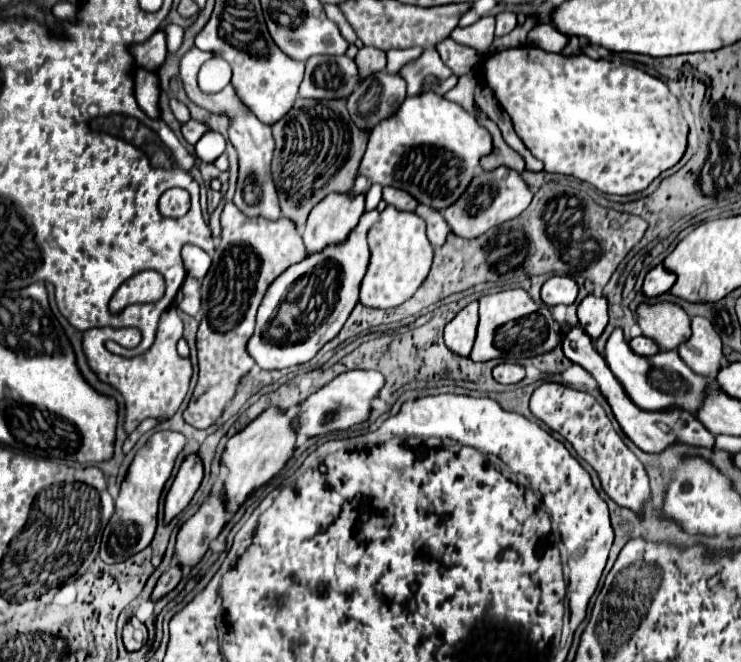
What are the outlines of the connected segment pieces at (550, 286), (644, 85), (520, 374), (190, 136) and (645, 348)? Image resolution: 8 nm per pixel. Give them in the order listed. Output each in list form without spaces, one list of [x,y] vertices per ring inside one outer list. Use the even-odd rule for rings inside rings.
[[[552,276],[542,286],[542,302],[548,306],[556,304],[572,304],[578,296],[578,286],[568,276]]]
[[[520,46],[520,48],[510,48],[510,50],[504,50],[496,56],[490,56],[482,62],[482,76],[484,80],[488,82],[488,86],[492,88],[496,100],[500,102],[500,106],[510,114],[512,122],[514,122],[514,128],[516,128],[516,134],[520,136],[520,140],[524,142],[524,146],[538,158],[544,162],[544,172],[554,172],[554,174],[566,174],[566,176],[574,176],[582,182],[588,182],[592,184],[594,188],[598,188],[600,192],[604,194],[614,194],[614,196],[630,196],[630,194],[636,194],[636,192],[642,192],[646,190],[654,178],[658,178],[662,172],[666,172],[668,168],[672,168],[674,164],[680,162],[680,158],[684,156],[686,152],[686,138],[688,138],[688,122],[684,120],[682,112],[680,112],[680,104],[678,104],[678,98],[668,90],[668,86],[660,80],[660,78],[654,78],[634,66],[628,66],[628,64],[622,64],[622,66],[616,66],[608,60],[592,60],[584,54],[580,56],[572,56],[572,58],[566,58],[562,54],[550,54],[550,52],[544,52],[542,48],[534,48],[534,46]]]
[[[498,364],[494,368],[494,380],[500,384],[518,384],[524,378],[524,368],[518,364]]]
[[[188,120],[182,124],[182,136],[190,146],[194,146],[202,138],[202,134],[208,130],[210,130],[210,126],[206,122],[198,122],[198,120]]]
[[[646,336],[632,338],[632,340],[630,340],[630,348],[632,348],[632,352],[638,354],[638,356],[654,356],[654,354],[658,354],[658,350],[660,350],[660,348],[656,346],[656,342],[650,340],[650,338],[646,338]]]

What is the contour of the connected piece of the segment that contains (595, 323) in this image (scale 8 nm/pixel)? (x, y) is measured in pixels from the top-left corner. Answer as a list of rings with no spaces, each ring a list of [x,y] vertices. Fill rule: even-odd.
[[[586,296],[578,306],[578,320],[592,340],[600,338],[608,322],[608,304],[604,296]]]

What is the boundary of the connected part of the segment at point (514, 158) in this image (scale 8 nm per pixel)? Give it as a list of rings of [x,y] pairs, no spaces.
[[[480,118],[480,124],[484,124],[488,128],[488,132],[492,134],[492,140],[494,140],[494,152],[490,152],[488,156],[484,156],[484,160],[480,162],[480,166],[484,170],[494,170],[496,166],[508,166],[510,170],[516,170],[518,174],[524,172],[524,160],[518,152],[514,152],[502,138],[498,126],[488,120],[488,118]]]

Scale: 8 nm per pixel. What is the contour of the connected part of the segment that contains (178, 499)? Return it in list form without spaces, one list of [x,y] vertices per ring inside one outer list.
[[[196,454],[188,456],[174,482],[172,482],[172,488],[168,490],[168,496],[166,496],[166,504],[164,504],[164,522],[168,524],[172,518],[176,518],[192,500],[192,496],[196,494],[200,482],[202,482],[202,476],[204,476],[204,470],[202,470],[202,462],[198,460]]]

